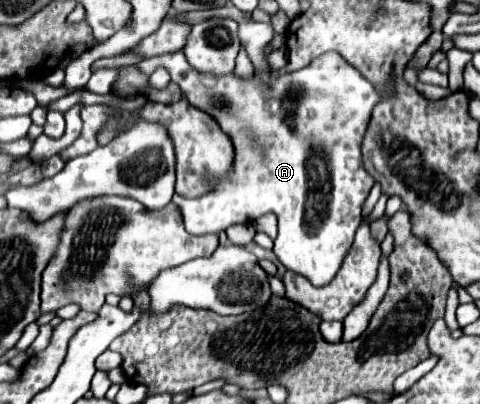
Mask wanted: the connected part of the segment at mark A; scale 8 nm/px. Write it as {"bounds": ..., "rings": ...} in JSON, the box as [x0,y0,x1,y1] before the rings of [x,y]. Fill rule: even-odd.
{"bounds":[137,52,385,286],"rings":[[[183,52],[145,58],[137,64],[137,68],[147,76],[151,76],[157,66],[167,68],[171,80],[179,84],[181,92],[193,106],[211,114],[219,122],[221,130],[229,134],[235,148],[233,172],[209,194],[201,198],[184,198],[174,193],[173,202],[183,214],[185,230],[191,234],[217,234],[233,224],[249,224],[255,218],[273,212],[279,218],[279,236],[275,238],[275,256],[279,262],[295,274],[305,276],[313,286],[327,286],[351,248],[355,230],[363,220],[363,202],[375,184],[375,180],[363,168],[359,142],[367,130],[373,108],[379,104],[385,92],[379,92],[337,52],[323,54],[307,68],[277,78],[269,88],[265,88],[257,78],[239,80],[235,74],[223,78],[199,74],[187,64]],[[285,100],[291,102],[291,110],[285,108]]]}

